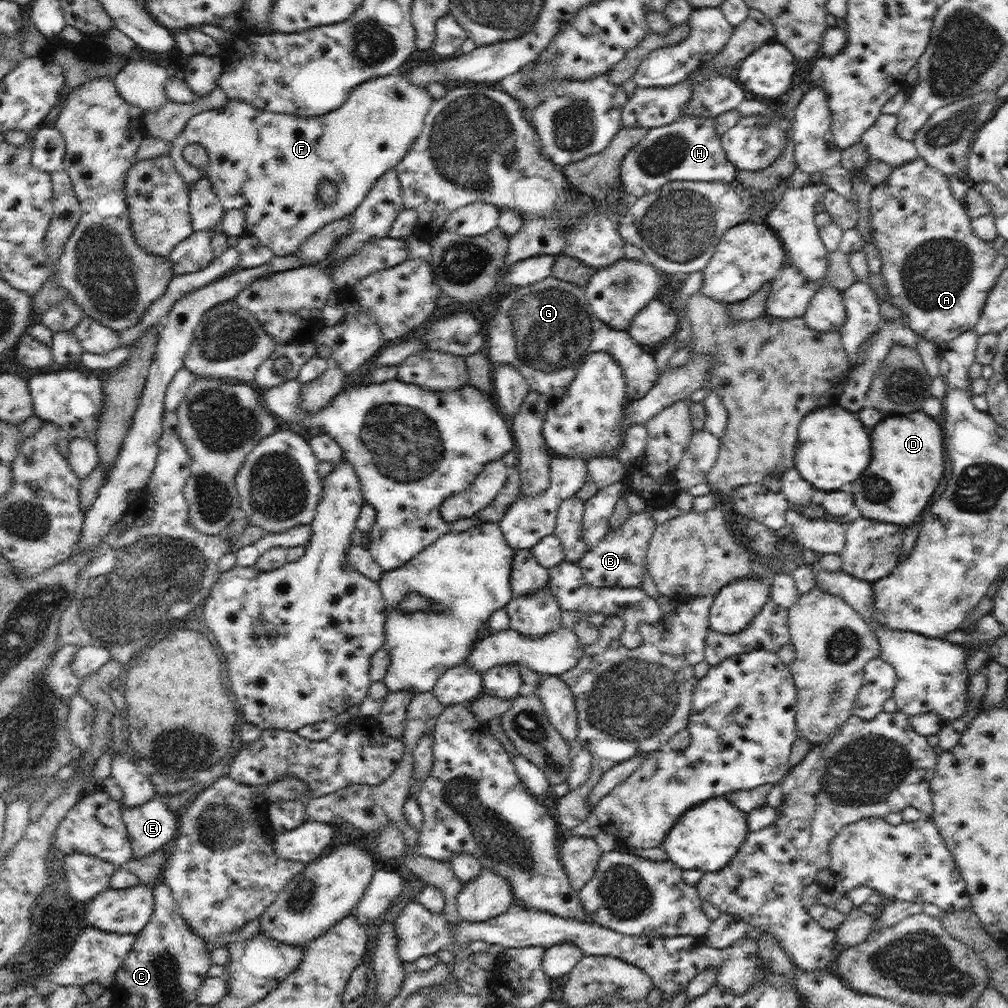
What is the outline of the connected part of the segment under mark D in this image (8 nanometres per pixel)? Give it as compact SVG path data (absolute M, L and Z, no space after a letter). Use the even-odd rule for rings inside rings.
M923 411L896 416L880 422L874 426L872 434L872 462L862 472L858 480L852 482L854 488L855 506L860 508L861 516L872 520L880 520L892 525L910 526L919 522L920 512L928 506L936 486L944 476L944 439L943 429L935 419L927 416Z

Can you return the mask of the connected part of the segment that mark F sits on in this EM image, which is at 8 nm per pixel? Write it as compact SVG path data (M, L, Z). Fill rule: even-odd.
M401 72L369 78L352 89L342 106L324 116L302 118L259 109L240 99L227 99L222 107L192 115L182 135L171 143L169 156L186 184L206 175L225 212L239 209L245 213L246 234L254 235L264 246L271 248L274 256L291 255L326 224L342 220L358 209L378 178L395 169L411 150L410 146L422 133L425 116L434 101L427 87L413 86L408 74ZM193 143L208 153L210 162L205 170L188 164L183 158L184 148ZM324 180L332 181L338 187L338 201L333 206L326 207L318 199L318 189Z

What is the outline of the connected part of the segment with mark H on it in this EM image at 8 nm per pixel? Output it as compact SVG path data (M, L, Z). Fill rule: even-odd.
M692 116L678 117L670 124L648 129L648 133L634 146L620 164L620 179L626 192L634 198L641 198L655 192L672 181L735 181L737 169L728 161L723 150L721 138L718 137L716 121L711 117Z

